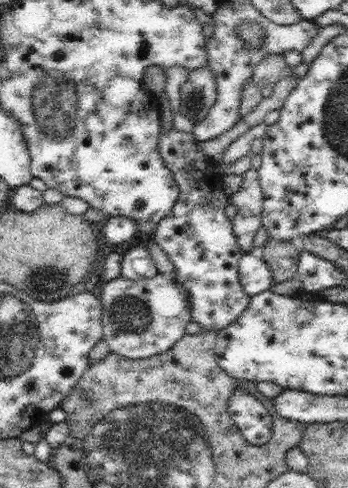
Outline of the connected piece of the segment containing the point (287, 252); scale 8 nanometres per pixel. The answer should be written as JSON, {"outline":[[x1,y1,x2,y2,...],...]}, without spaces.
{"outline":[[270,238,261,247,259,254,271,269,275,284,296,277,299,251,291,241]]}

